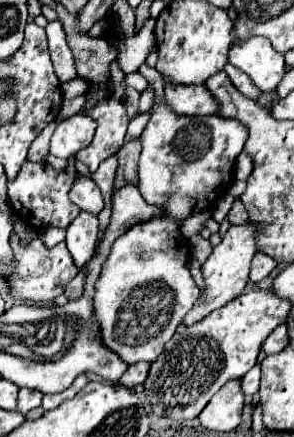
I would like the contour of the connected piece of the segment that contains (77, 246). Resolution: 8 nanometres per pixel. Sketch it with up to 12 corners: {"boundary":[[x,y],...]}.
{"boundary":[[81,211],[67,227],[67,249],[83,267],[95,251],[97,215]]}

